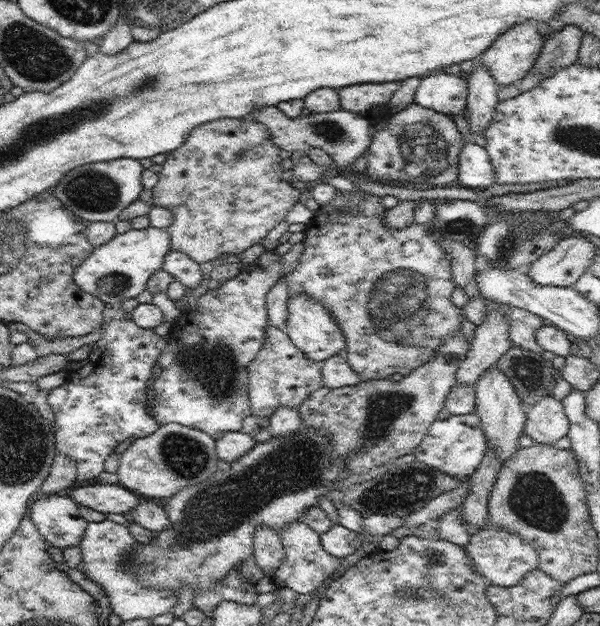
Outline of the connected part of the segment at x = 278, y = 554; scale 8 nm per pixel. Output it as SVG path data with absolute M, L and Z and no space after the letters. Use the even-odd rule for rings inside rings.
M258 525L254 535L253 555L265 575L272 575L286 556L278 531Z

